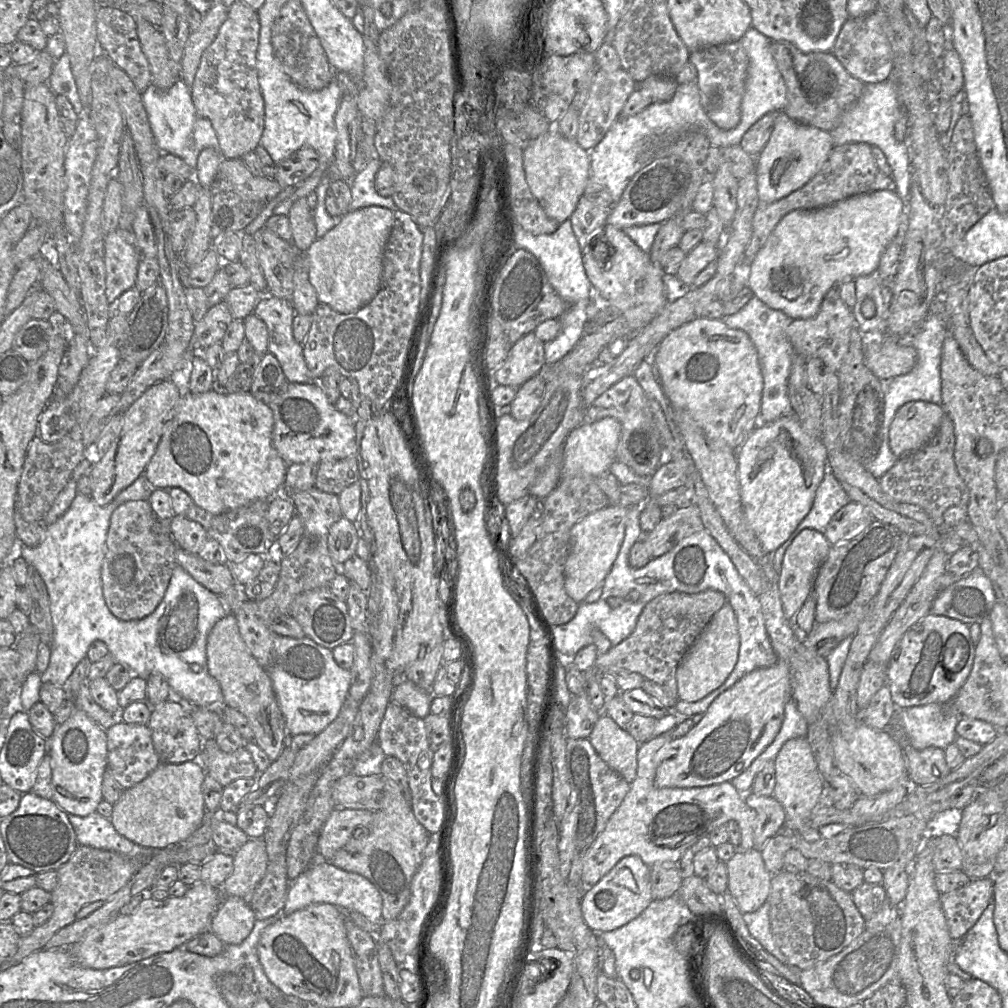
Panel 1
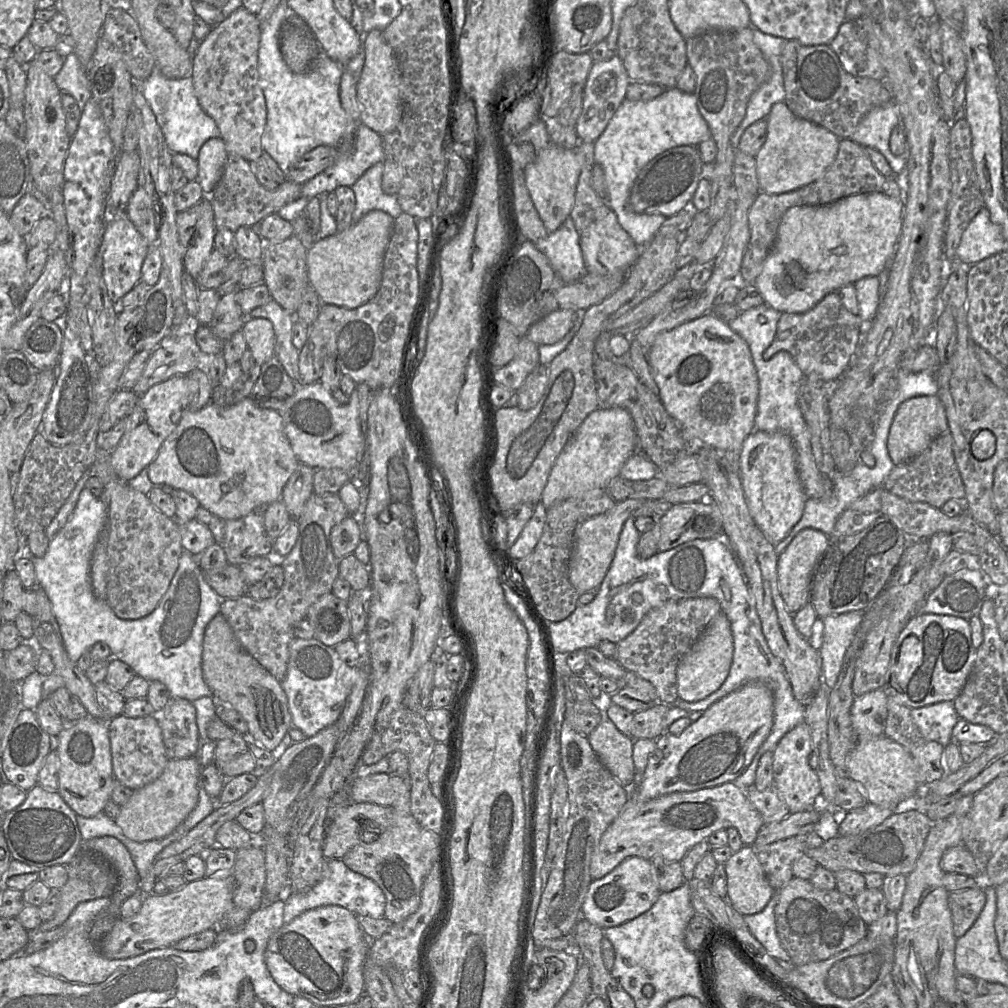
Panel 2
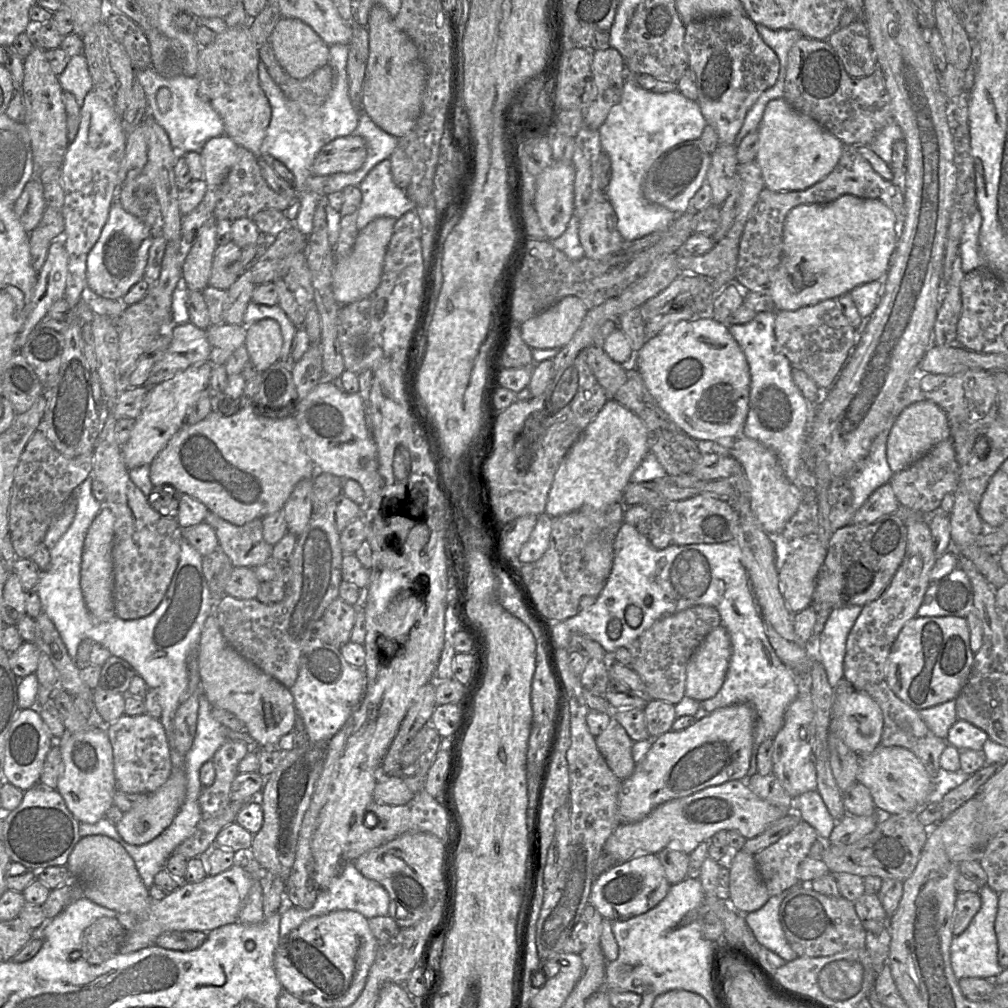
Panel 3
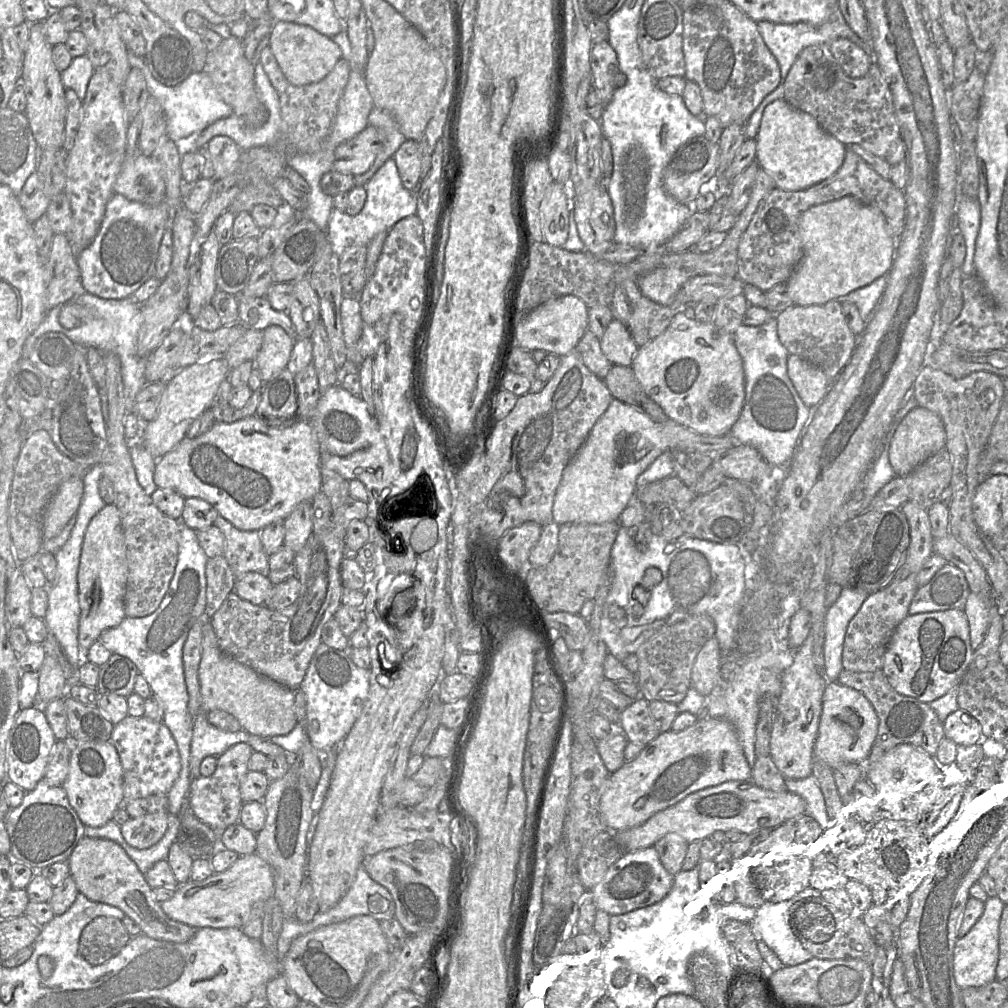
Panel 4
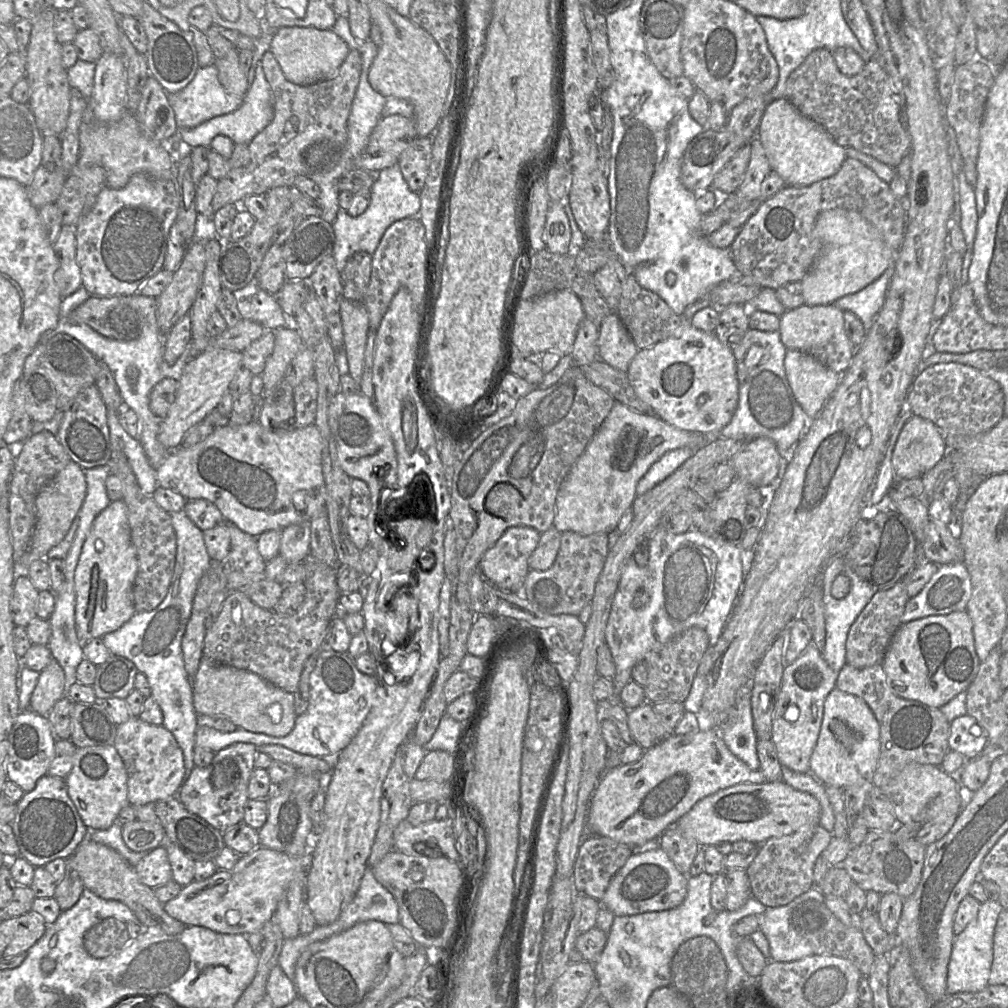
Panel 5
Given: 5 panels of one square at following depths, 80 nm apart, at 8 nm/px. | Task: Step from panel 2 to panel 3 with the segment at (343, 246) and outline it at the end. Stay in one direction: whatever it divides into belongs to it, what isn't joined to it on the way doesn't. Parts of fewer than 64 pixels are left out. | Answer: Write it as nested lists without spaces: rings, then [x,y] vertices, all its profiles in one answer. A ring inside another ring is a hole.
[[[379,217],[358,232],[349,254],[336,258],[333,271],[333,294],[340,305],[359,301],[374,292],[381,282],[384,257],[389,245],[396,220]]]

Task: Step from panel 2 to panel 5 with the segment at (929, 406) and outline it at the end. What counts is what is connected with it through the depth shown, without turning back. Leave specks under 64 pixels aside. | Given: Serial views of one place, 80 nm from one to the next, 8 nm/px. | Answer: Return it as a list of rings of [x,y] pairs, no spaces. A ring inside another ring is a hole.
[[[913,415],[904,425],[893,451],[896,479],[920,478],[945,456],[943,432],[933,422]]]

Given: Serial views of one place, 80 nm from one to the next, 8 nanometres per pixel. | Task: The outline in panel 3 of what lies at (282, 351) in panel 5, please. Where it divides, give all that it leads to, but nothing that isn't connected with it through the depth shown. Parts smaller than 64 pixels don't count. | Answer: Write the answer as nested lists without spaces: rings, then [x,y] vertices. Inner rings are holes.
[[[270,318],[247,327],[245,346],[258,372],[263,372],[281,359],[283,337],[279,324]]]

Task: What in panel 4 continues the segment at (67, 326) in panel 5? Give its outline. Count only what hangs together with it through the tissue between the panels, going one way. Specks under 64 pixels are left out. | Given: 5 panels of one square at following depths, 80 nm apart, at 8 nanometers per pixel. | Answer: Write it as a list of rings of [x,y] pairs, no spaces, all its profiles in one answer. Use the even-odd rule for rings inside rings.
[[[85,290],[76,295],[72,302],[83,306],[89,311],[89,320],[84,320],[81,325],[74,328],[64,328],[59,323],[59,313],[62,305],[58,305],[47,311],[45,318],[30,336],[34,335],[35,340],[37,340],[37,338],[45,333],[59,332],[70,338],[77,345],[94,347],[102,353],[115,353],[121,362],[120,371],[124,396],[127,402],[127,412],[133,411],[136,395],[147,384],[147,380],[144,376],[146,358],[142,358],[137,354],[138,332],[143,322],[142,303],[137,303],[132,298],[103,299]]]

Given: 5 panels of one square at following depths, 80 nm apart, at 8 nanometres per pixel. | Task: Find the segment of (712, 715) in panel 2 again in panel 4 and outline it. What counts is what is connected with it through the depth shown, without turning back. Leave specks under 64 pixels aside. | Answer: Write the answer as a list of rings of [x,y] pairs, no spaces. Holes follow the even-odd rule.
[[[707,718],[681,731],[660,733],[632,762],[609,775],[600,799],[607,829],[616,833],[640,826],[688,795],[726,782],[752,782],[749,767],[734,726],[725,719]]]

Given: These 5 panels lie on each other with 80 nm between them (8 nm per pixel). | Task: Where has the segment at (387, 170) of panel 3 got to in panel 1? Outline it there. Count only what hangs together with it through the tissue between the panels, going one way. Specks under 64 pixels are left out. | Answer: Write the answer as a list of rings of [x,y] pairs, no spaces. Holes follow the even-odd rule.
[[[375,157],[365,168],[356,173],[350,182],[352,202],[350,211],[368,206],[381,206],[396,211],[398,208],[392,197],[379,195],[374,186],[375,176],[381,166],[382,161]]]

